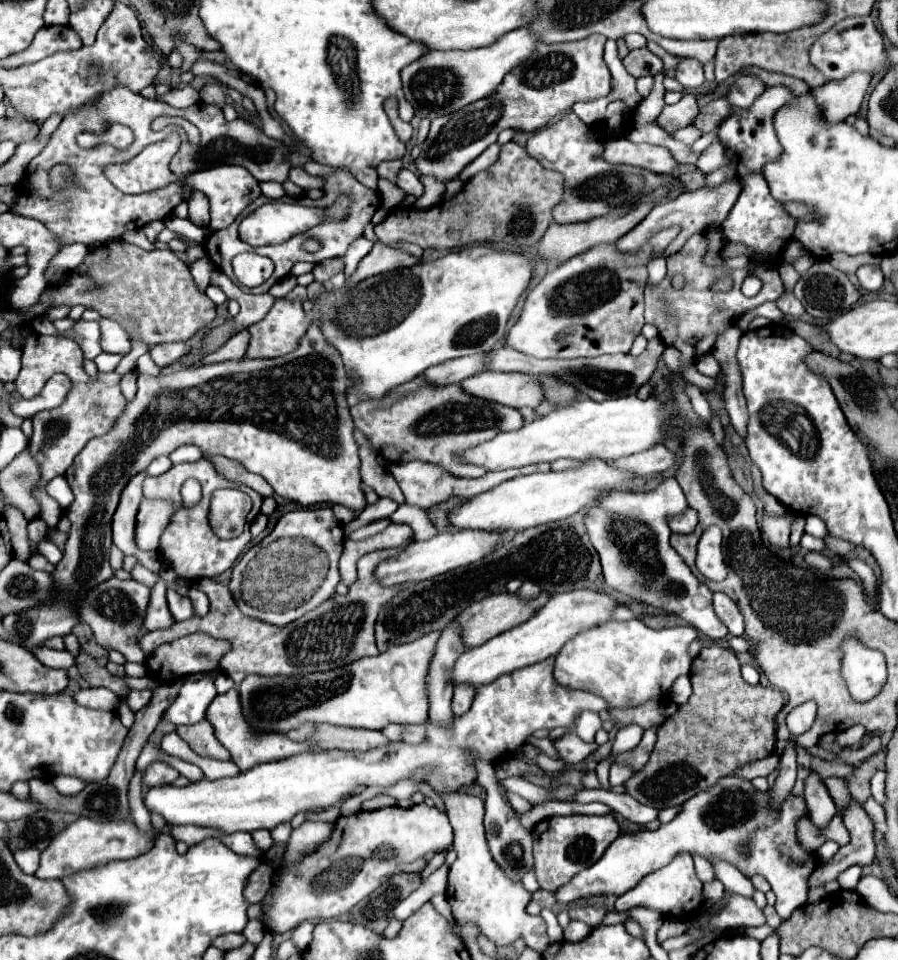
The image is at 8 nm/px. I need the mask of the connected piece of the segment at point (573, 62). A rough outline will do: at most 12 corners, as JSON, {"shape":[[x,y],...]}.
{"shape":[[607,39],[542,44],[492,96],[434,118],[420,174],[454,180],[504,128],[606,96]]}

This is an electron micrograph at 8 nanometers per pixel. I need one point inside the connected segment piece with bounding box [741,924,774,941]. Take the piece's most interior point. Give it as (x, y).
(760, 933)

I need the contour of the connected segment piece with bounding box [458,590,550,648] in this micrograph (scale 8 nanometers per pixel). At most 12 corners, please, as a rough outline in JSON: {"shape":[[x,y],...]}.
{"shape":[[492,594],[458,616],[464,644],[482,646],[532,614],[550,598]]}

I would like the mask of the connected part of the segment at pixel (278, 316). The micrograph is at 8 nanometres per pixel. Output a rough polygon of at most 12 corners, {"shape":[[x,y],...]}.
{"shape":[[280,298],[248,328],[246,358],[292,352],[310,320],[302,302]]}

